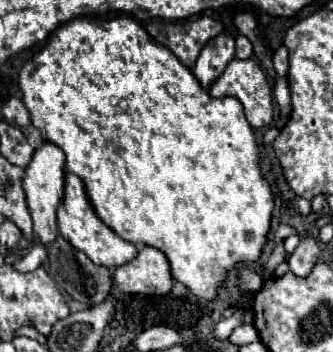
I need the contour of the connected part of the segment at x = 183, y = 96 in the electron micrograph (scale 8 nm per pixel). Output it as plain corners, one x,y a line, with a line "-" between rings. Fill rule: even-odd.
118,17
118,19
74,19
66,25
62,25
46,43
46,47
28,61
20,71
20,89
24,93
22,101
26,109
30,111
32,123
42,131
44,141
56,143
60,149
64,149
66,155
66,171
78,175
86,183
86,191
90,197
90,203
96,211
96,215
122,239
134,243
134,245
150,245
160,249
168,263
172,279
186,285
196,297
214,301
218,295
218,289
224,285
228,273
238,263
250,263
258,261
266,235
270,231
272,221
272,209
274,209
274,195
270,189
270,183
262,175
260,169
260,151
254,137
254,129
244,117
242,103
236,97
222,97
214,99
202,85
196,81
196,77
190,73
188,67
184,67
178,57
164,45
160,45
156,39
152,39
134,19
130,17

